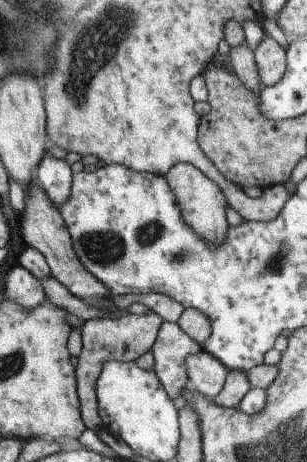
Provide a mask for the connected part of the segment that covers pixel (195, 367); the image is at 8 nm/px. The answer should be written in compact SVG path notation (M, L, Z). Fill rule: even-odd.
M200 350L186 356L184 359L184 366L188 386L192 389L196 389L200 396L212 400L216 394L220 392L228 370L226 370L225 366L219 360L216 360L215 356L212 356L209 352Z

